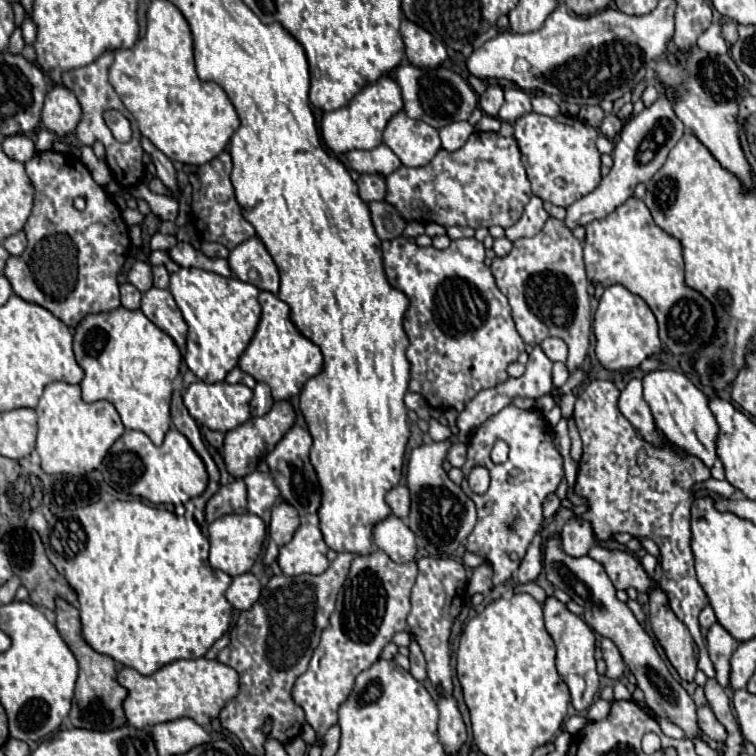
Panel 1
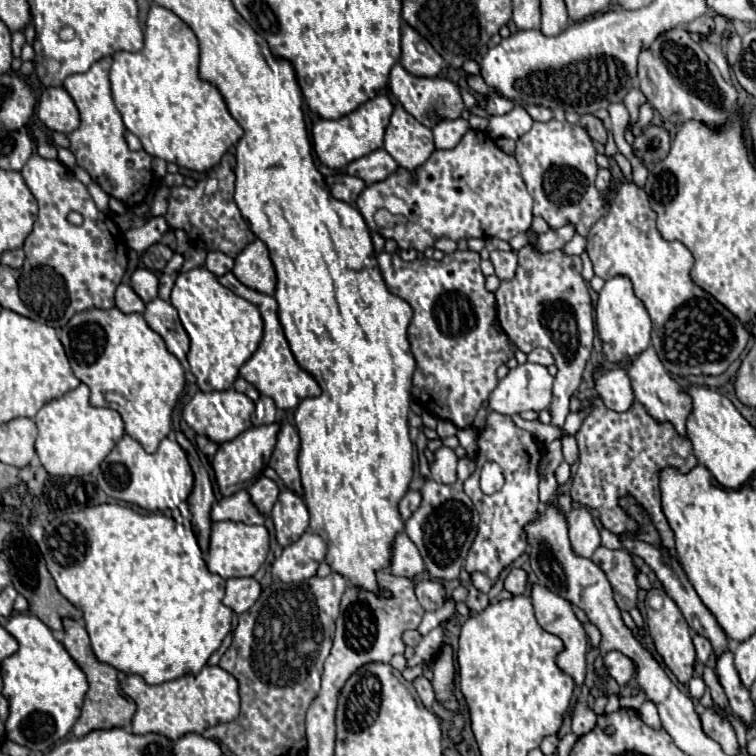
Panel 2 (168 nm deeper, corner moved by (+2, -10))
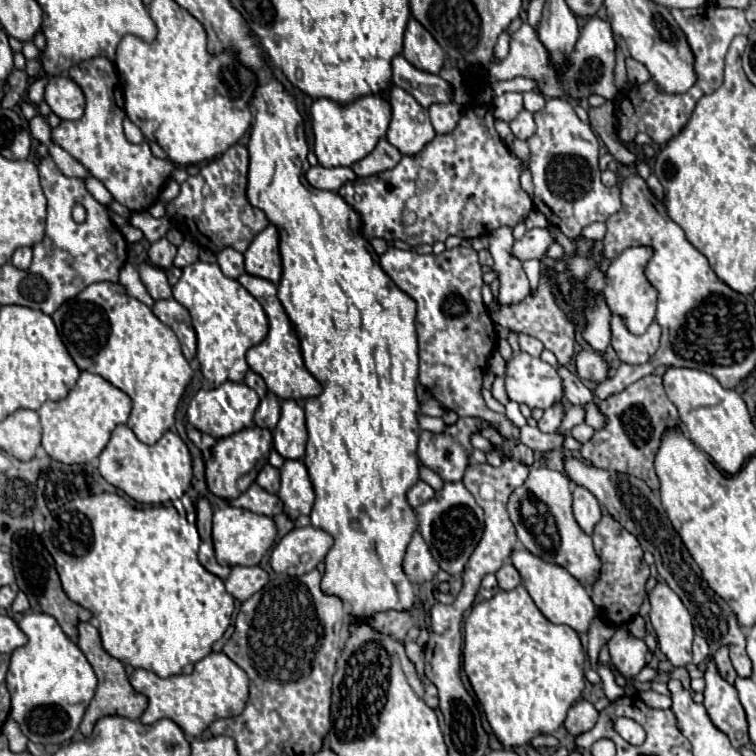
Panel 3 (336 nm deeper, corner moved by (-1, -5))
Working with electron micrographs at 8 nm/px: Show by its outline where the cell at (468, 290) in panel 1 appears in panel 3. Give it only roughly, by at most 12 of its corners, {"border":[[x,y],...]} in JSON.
{"border":[[389,247],[417,303],[419,383],[505,439],[481,389],[497,333],[473,247]]}

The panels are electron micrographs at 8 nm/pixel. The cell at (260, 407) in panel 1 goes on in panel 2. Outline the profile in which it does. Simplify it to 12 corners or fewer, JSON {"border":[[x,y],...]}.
{"border":[[260,396],[252,414],[254,426],[274,424],[276,406],[268,396]]}

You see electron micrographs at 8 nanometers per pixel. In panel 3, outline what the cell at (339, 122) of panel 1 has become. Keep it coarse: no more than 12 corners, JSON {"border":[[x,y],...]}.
{"border":[[317,99],[315,155],[351,167],[385,137],[391,105]]}

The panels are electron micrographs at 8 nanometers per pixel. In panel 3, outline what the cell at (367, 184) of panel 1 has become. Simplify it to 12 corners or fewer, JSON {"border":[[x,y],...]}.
{"border":[[311,167],[307,181],[339,191],[357,175],[349,167]]}

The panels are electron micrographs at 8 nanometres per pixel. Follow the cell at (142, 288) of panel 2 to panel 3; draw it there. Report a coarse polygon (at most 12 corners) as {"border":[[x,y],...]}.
{"border":[[143,263],[137,267],[153,299],[169,299],[171,285],[163,269]]}

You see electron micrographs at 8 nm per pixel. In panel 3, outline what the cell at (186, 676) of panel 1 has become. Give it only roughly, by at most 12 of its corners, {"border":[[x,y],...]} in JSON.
{"border":[[209,653],[191,675],[135,669],[141,723],[167,717],[187,737],[239,715],[247,673]]}

